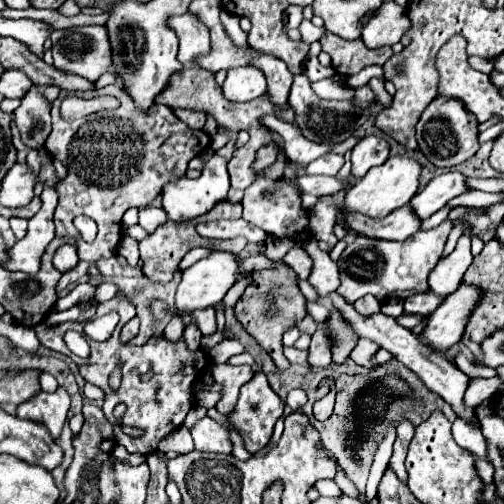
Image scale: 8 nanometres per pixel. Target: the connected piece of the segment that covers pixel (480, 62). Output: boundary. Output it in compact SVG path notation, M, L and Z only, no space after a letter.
M471 56L470 59L468 59L468 61L470 61L470 65L472 65L472 68L474 68L476 71L480 71L488 75L494 69L494 63L492 59Z

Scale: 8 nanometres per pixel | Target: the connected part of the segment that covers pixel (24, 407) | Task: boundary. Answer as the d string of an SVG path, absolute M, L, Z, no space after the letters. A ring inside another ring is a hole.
M58 387L54 393L40 391L36 397L20 403L16 409L16 417L26 417L30 421L46 425L52 439L58 439L62 425L66 423L68 407L70 395L66 393L64 387Z

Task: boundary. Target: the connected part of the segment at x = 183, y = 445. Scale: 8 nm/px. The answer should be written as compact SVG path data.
M180 427L180 429L172 431L158 445L158 451L162 451L162 453L168 453L168 451L186 453L186 451L192 451L192 449L194 449L194 443L192 443L192 435L190 435L188 427Z

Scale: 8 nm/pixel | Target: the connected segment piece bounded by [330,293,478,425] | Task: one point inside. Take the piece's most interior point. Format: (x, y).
(437, 374)

